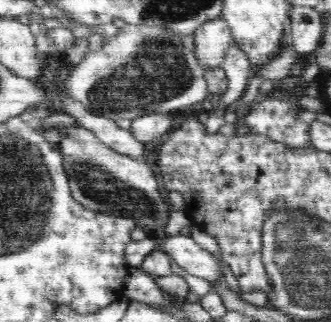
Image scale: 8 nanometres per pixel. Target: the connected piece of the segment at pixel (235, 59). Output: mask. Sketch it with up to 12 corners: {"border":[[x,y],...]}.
{"border":[[231,42],[223,56],[228,87],[219,102],[234,108],[254,67]]}

